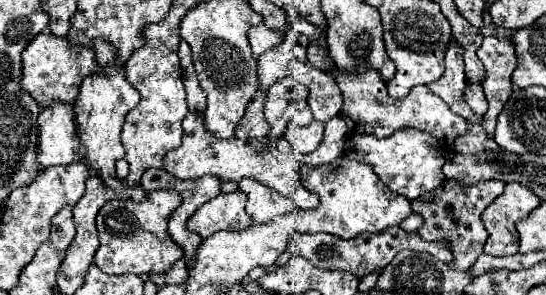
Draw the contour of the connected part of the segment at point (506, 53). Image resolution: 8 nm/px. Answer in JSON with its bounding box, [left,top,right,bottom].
[477,36,517,136]

